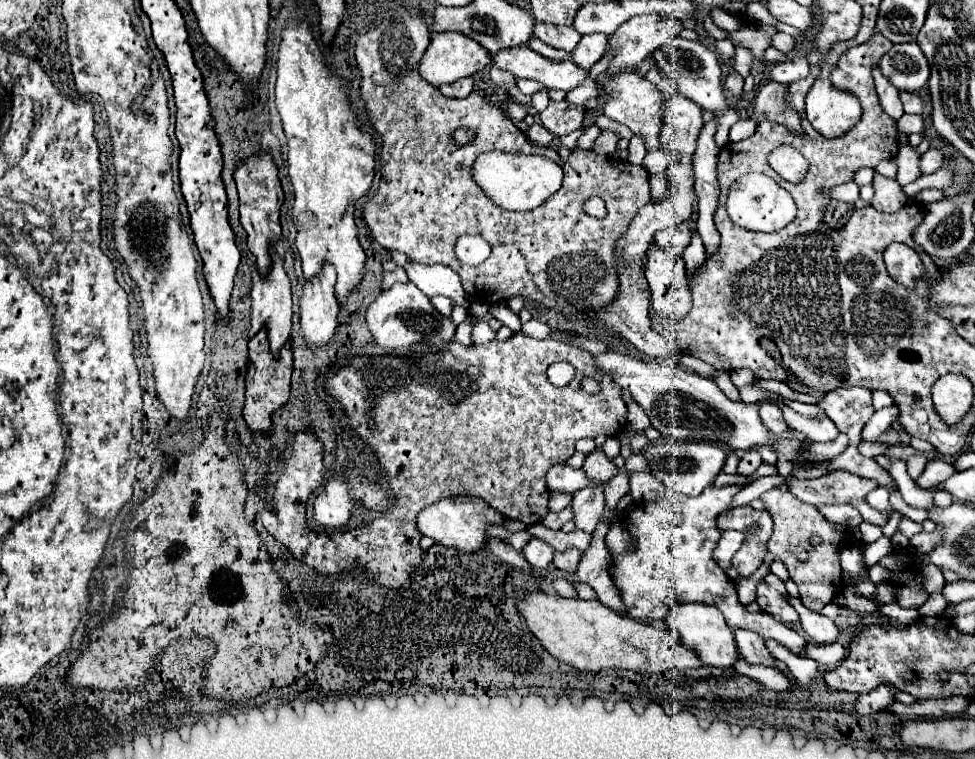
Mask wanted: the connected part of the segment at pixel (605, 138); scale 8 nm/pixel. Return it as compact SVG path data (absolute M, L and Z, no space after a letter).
M602 130L600 132L600 136L596 138L596 142L594 142L594 146L592 146L592 150L596 150L598 154L602 154L602 156L612 156L614 152L616 152L616 148L618 148L618 134L614 134L614 132L606 132L606 130Z

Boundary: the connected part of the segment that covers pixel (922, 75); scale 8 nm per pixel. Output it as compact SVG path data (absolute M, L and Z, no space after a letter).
M916 42L894 44L880 60L884 76L898 90L916 92L930 78L930 66Z

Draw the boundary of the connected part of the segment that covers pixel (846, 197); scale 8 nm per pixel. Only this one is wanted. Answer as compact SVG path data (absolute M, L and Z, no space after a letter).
M854 182L842 184L840 188L830 188L828 192L824 192L830 200L838 200L838 202L848 202L854 204L860 198L860 186L856 186Z

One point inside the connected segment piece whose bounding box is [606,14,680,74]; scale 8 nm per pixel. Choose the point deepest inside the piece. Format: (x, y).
(639, 37)

